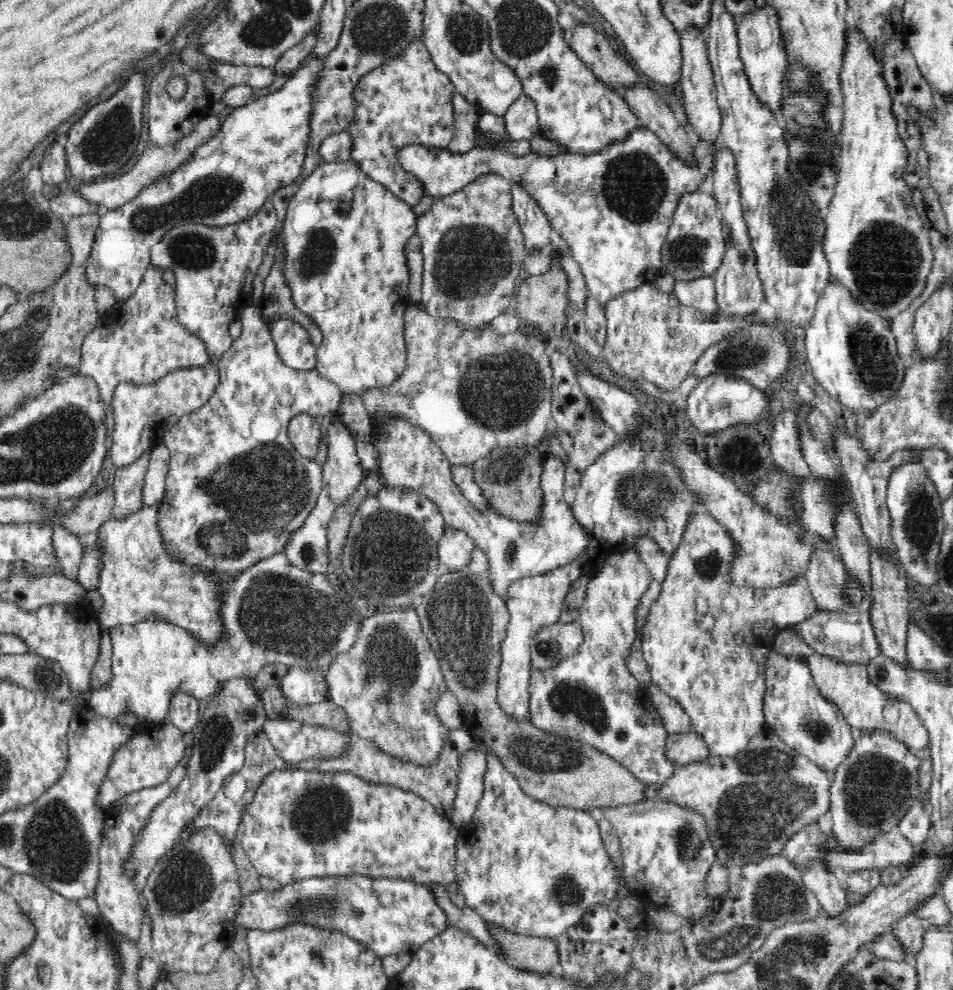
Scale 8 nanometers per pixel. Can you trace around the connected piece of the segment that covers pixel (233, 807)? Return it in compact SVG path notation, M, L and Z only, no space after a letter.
M219 791L210 805L198 814L194 826L189 828L189 834L204 827L214 828L227 844L237 837L243 810L244 807L239 802L233 802Z

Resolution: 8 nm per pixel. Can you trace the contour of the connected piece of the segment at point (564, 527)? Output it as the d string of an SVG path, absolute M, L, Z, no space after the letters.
M390 422L373 446L379 454L379 474L386 485L406 486L421 492L440 506L445 526L468 533L476 546L484 549L490 561L490 579L498 595L507 598L511 580L549 573L578 561L590 550L592 539L574 518L571 506L565 501L566 465L554 455L545 458L542 472L542 489L545 505L541 522L528 524L512 520L494 508L480 512L461 492L452 478L450 461L432 441L429 434L409 422Z

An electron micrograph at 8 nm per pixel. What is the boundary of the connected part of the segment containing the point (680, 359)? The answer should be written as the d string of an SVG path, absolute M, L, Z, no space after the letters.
M652 284L620 294L610 302L605 318L606 344L600 356L606 359L608 366L631 381L645 380L664 391L678 387L693 372L706 349L720 342L726 334L732 334L739 323L736 317L725 315L714 322L703 322L694 308L681 306L673 292L658 291Z

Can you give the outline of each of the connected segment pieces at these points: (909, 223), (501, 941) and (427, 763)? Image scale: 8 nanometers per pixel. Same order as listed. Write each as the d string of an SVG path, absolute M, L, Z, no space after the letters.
M858 27L845 32L839 79L843 124L837 183L825 217L830 278L838 279L867 310L891 320L922 294L933 267L932 243L903 177L907 148L898 133L883 61Z
M485 921L485 927L496 952L509 965L518 969L546 974L560 963L557 939L516 933L494 922Z
M378 610L372 616L362 618L358 621L357 633L355 636L354 644L343 653L337 654L334 660L330 662L324 673L324 680L326 681L327 700L333 702L338 708L344 711L347 727L353 737L361 738L363 741L368 741L374 744L374 746L384 754L397 758L399 762L410 763L410 765L416 767L422 767L424 769L434 769L438 764L444 752L446 742L449 741L451 728L444 725L438 717L438 711L436 711L436 701L440 698L441 694L447 691L448 685L442 672L442 665L440 660L436 656L436 653L432 650L431 646L428 646L428 640L424 636L423 632L420 632L420 624L414 620L414 616L398 616L396 611L381 611Z

